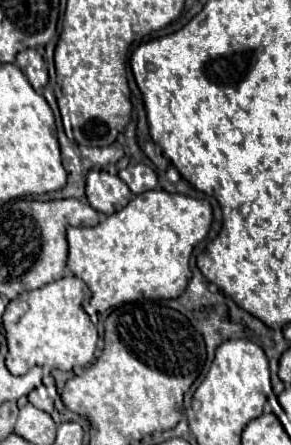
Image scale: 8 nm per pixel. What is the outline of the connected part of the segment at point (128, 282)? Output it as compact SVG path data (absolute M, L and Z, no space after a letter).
M162 189L146 191L134 197L122 211L110 215L104 223L96 227L70 227L66 233L68 239L68 269L82 279L92 291L92 299L84 309L96 325L101 339L104 338L105 319L110 313L125 303L146 299L176 299L182 295L192 277L188 261L192 249L208 235L212 225L212 207L204 199L186 197L180 193L168 193Z

